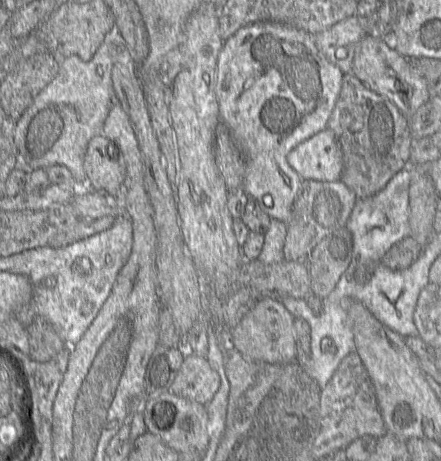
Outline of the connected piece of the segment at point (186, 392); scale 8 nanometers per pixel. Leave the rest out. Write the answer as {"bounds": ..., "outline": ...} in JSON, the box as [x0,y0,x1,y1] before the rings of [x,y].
{"bounds":[170,353,220,406],"outline":[[[185,353],[170,391],[179,397],[206,406],[218,391],[219,386],[220,376],[210,366],[206,357]]]}

